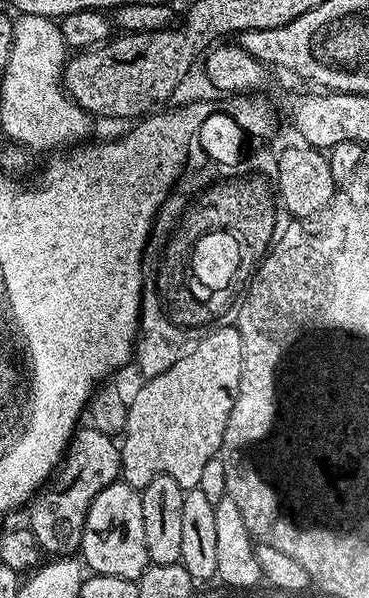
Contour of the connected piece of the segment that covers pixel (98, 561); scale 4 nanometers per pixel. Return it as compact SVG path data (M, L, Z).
M120 479L104 489L93 499L83 524L83 538L79 549L84 566L101 577L120 577L138 582L140 575L149 568L145 547L145 519L141 519L142 496L126 481Z

